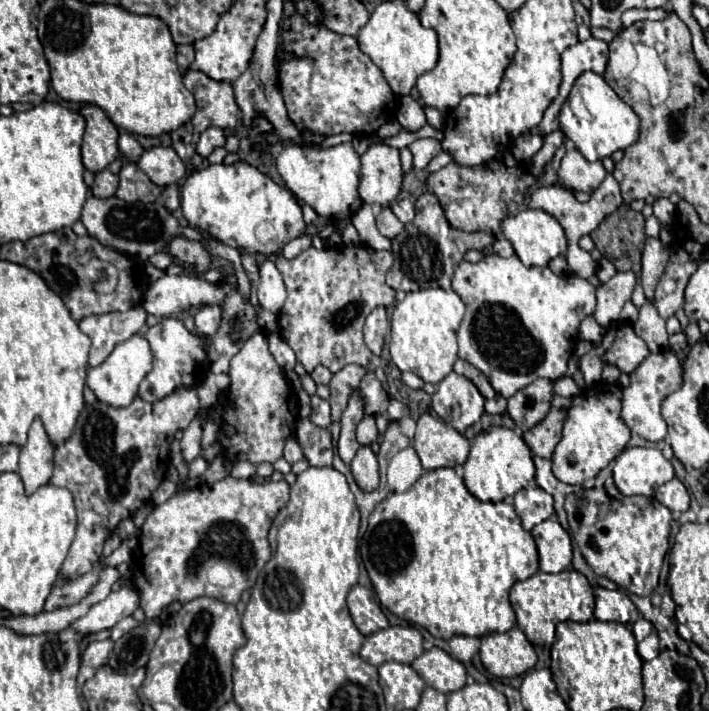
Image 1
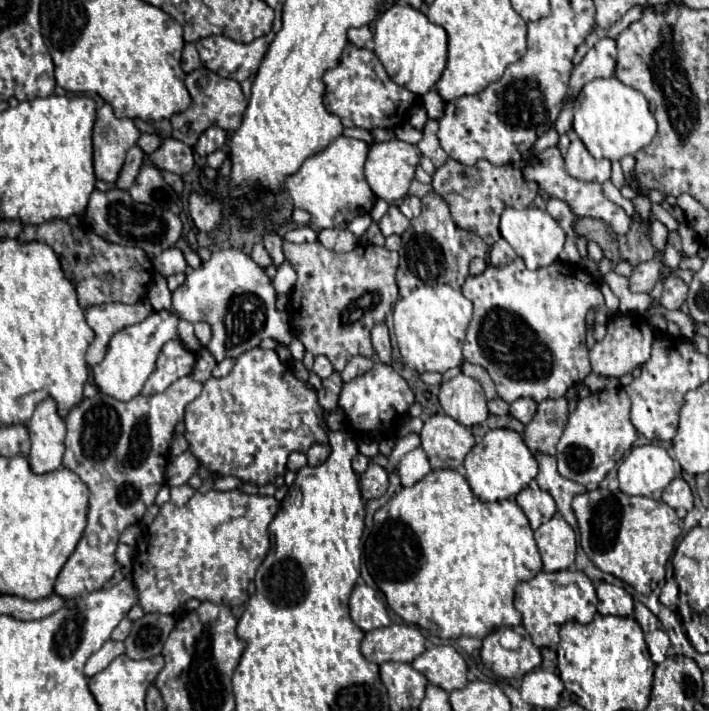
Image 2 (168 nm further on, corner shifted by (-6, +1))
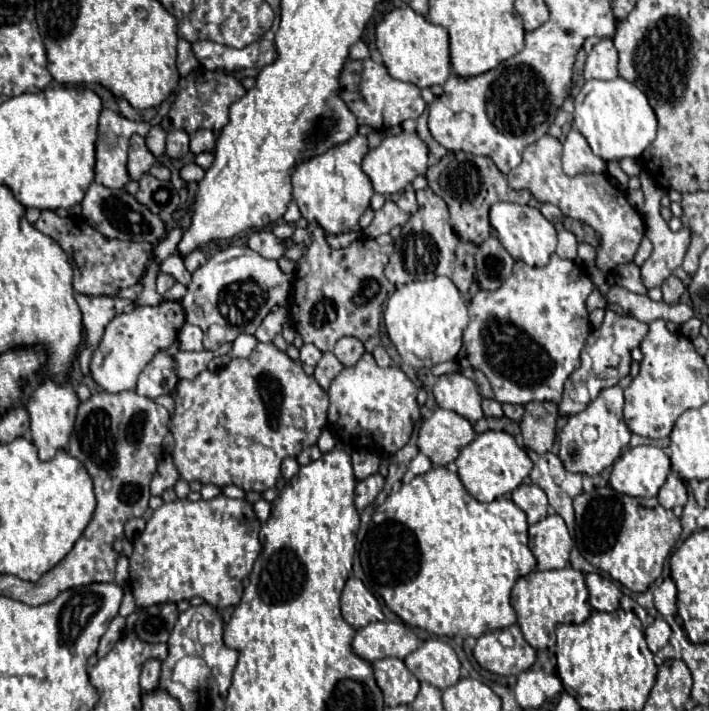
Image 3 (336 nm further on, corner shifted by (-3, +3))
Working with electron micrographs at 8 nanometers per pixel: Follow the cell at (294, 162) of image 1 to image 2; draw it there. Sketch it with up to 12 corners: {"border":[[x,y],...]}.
{"border":[[340,135],[286,177],[318,229],[372,211],[368,145]]}

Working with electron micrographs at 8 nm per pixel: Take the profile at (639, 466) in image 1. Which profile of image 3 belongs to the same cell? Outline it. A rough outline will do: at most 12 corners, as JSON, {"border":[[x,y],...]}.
{"border":[[639,445],[613,465],[611,487],[655,497],[671,471],[663,449]]}

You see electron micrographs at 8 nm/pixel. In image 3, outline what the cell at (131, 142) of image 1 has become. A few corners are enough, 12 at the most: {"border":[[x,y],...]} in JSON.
{"border":[[161,125],[147,133],[149,151],[155,157],[165,153],[165,131]]}

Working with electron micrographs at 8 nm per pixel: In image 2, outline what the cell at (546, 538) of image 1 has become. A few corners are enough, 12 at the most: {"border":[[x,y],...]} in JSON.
{"border":[[562,517],[534,531],[544,571],[574,563],[576,533]]}

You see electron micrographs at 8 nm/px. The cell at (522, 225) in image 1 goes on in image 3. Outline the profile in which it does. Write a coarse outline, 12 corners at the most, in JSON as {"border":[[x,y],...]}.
{"border":[[495,203],[491,233],[517,261],[547,265],[555,227],[535,207]]}

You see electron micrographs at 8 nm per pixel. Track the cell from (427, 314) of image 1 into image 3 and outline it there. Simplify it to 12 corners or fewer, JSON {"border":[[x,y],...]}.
{"border":[[449,277],[413,281],[383,319],[401,359],[457,357],[469,313]]}

